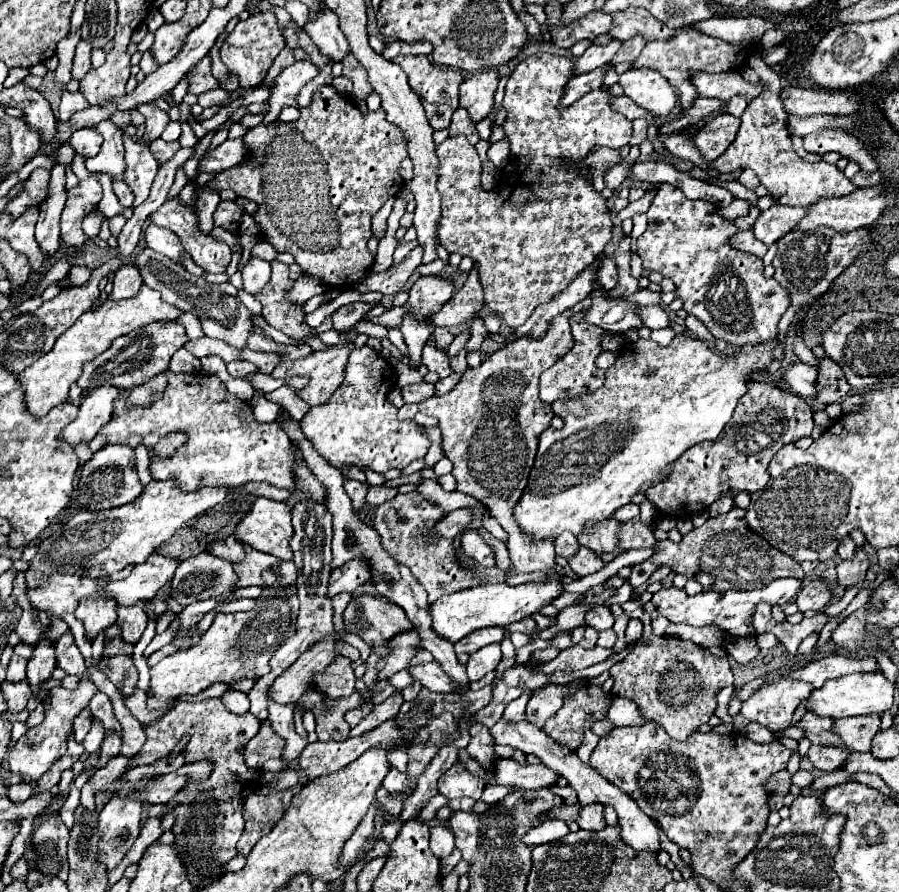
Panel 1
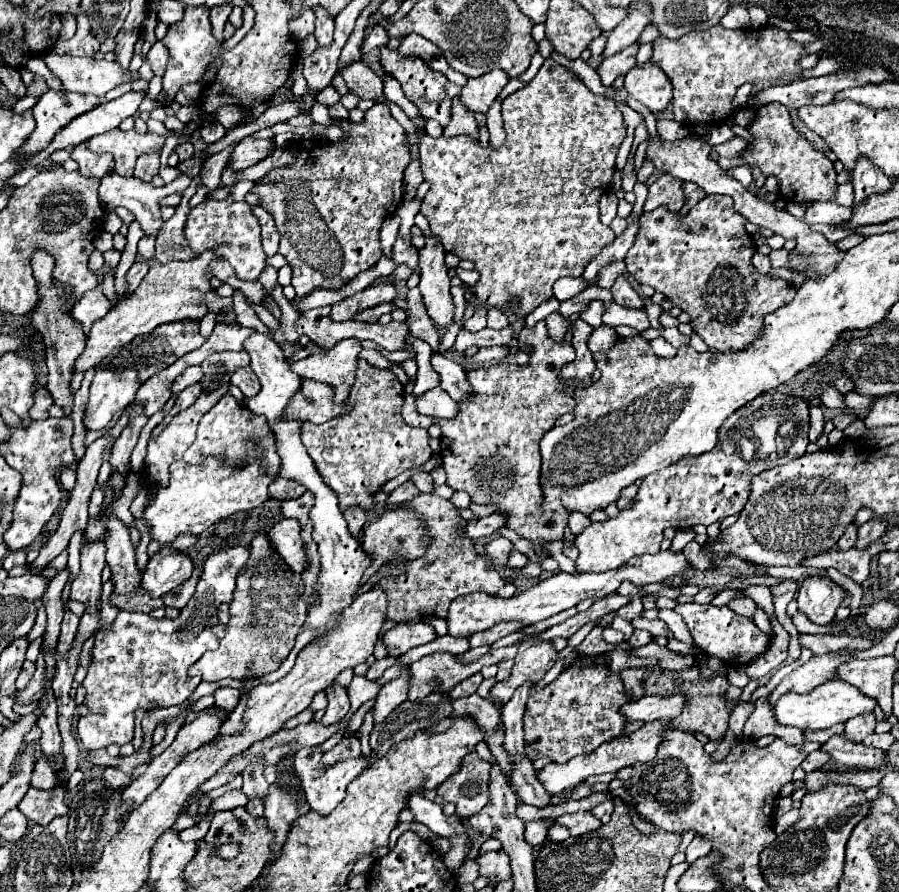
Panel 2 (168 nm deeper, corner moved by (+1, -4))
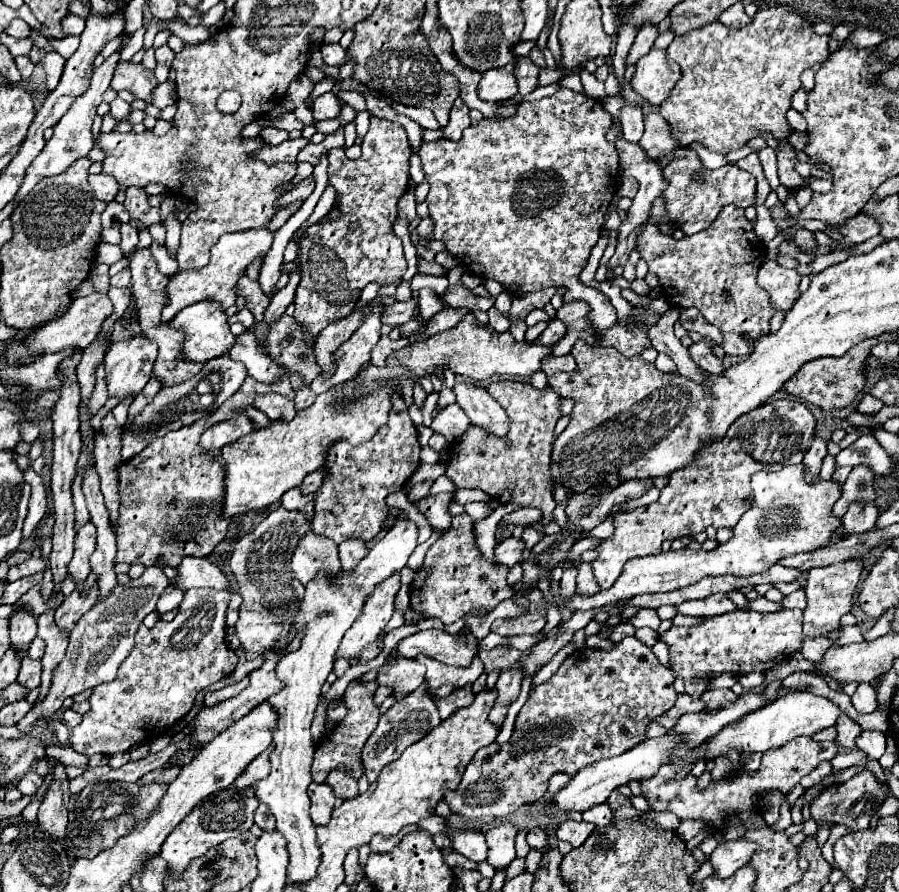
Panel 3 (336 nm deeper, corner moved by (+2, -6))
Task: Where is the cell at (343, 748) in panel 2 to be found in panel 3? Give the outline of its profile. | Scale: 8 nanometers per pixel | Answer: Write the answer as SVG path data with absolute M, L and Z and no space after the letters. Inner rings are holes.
M339 769L331 771L329 777L327 777L327 783L333 787L335 795L343 801L347 801L351 797L357 797L357 793L359 793L357 791L357 781L347 771L339 771Z

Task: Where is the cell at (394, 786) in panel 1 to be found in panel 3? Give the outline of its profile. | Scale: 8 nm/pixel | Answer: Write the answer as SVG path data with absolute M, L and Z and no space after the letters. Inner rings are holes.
M449 831L451 835L451 843L453 849L461 855L465 855L467 859L479 863L479 861L487 861L487 843L485 843L485 835L483 833L471 833L471 831Z

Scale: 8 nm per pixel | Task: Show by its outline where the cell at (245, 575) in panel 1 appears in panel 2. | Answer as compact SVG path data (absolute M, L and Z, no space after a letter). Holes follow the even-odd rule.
M240 545L230 547L230 549L218 551L212 557L208 557L206 563L204 563L204 573L198 581L196 593L192 595L192 599L188 601L188 605L180 611L180 615L176 619L168 619L168 617L152 619L150 615L144 615L144 613L120 611L116 621L96 635L96 643L94 643L94 651L92 651L92 663L88 667L88 675L82 683L84 689L88 691L86 705L90 709L90 713L80 717L78 723L76 723L76 733L78 733L78 739L80 739L84 749L96 751L96 749L108 747L110 743L124 745L124 743L132 741L132 735L134 735L134 709L136 707L148 709L150 703L158 703L160 707L180 705L182 701L186 701L192 695L192 691L200 683L200 677L190 679L188 677L188 667L192 663L196 663L206 651L212 651L212 649L218 647L218 639L212 635L210 627L216 625L218 607L222 603L232 601L234 581L240 575L240 571L244 571L248 559L250 559L248 545L246 547L240 547Z

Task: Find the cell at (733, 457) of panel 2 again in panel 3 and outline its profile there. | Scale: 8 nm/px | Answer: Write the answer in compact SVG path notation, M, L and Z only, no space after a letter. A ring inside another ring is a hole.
M789 399L769 401L739 417L729 433L717 445L707 447L697 457L695 465L687 465L679 473L671 473L669 485L661 491L661 499L647 507L639 507L625 513L615 513L613 537L601 541L597 547L599 557L591 563L597 583L609 589L623 565L633 557L655 555L661 551L665 539L677 539L683 535L697 535L709 525L715 529L733 529L741 515L751 507L751 475L755 471L777 471L803 461L803 453L811 447L815 437L815 419L807 405Z

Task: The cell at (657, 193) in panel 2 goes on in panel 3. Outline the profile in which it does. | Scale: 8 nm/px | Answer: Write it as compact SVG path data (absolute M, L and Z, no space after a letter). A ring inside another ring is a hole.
M689 147L675 149L663 173L669 179L669 185L663 191L667 213L685 235L695 235L707 229L725 205L735 205L739 209L755 205L755 177L751 173L741 171L737 165L725 165L721 169L709 171L701 165L699 155Z

